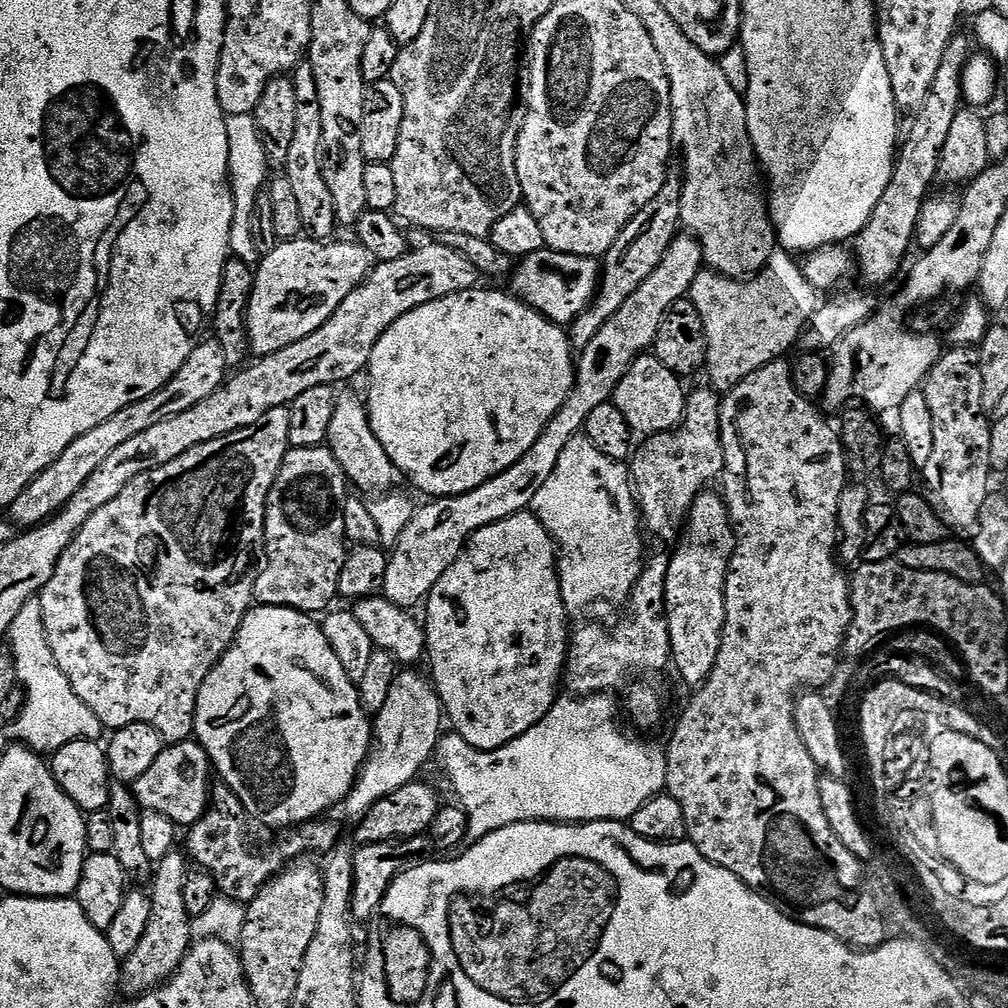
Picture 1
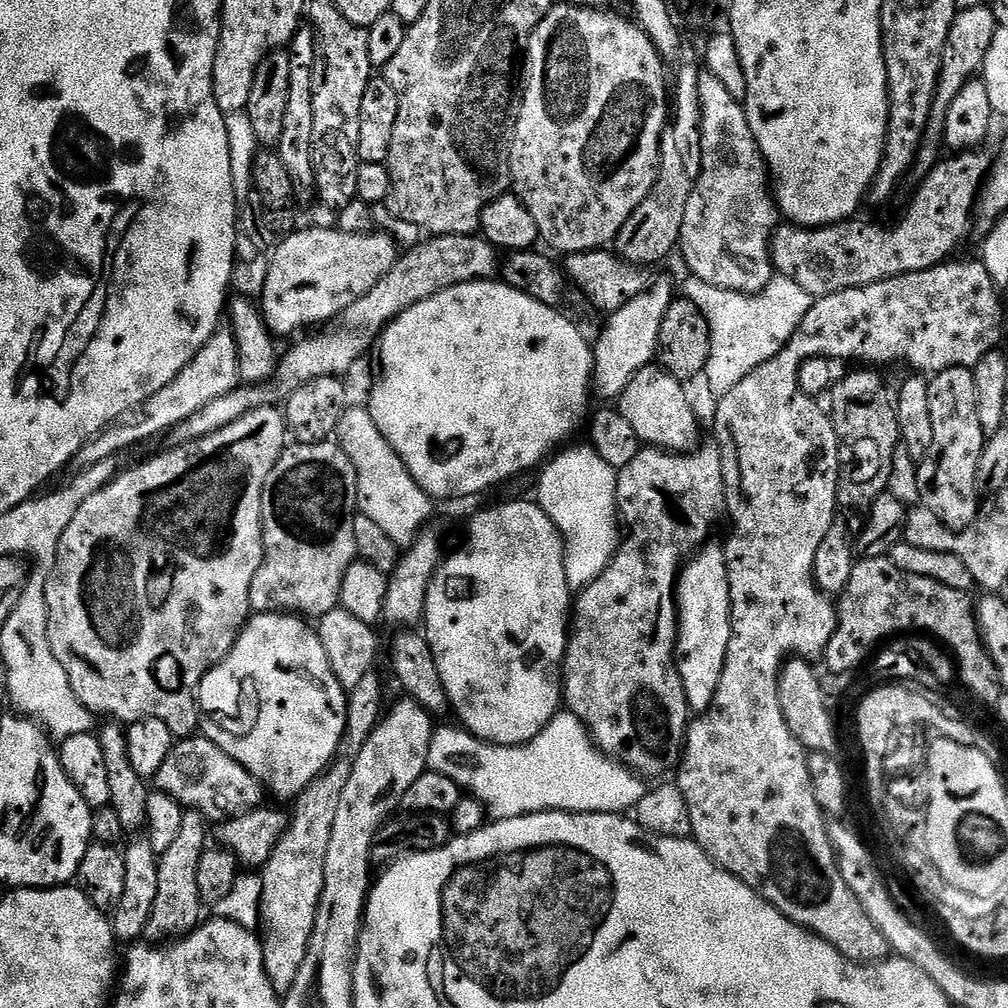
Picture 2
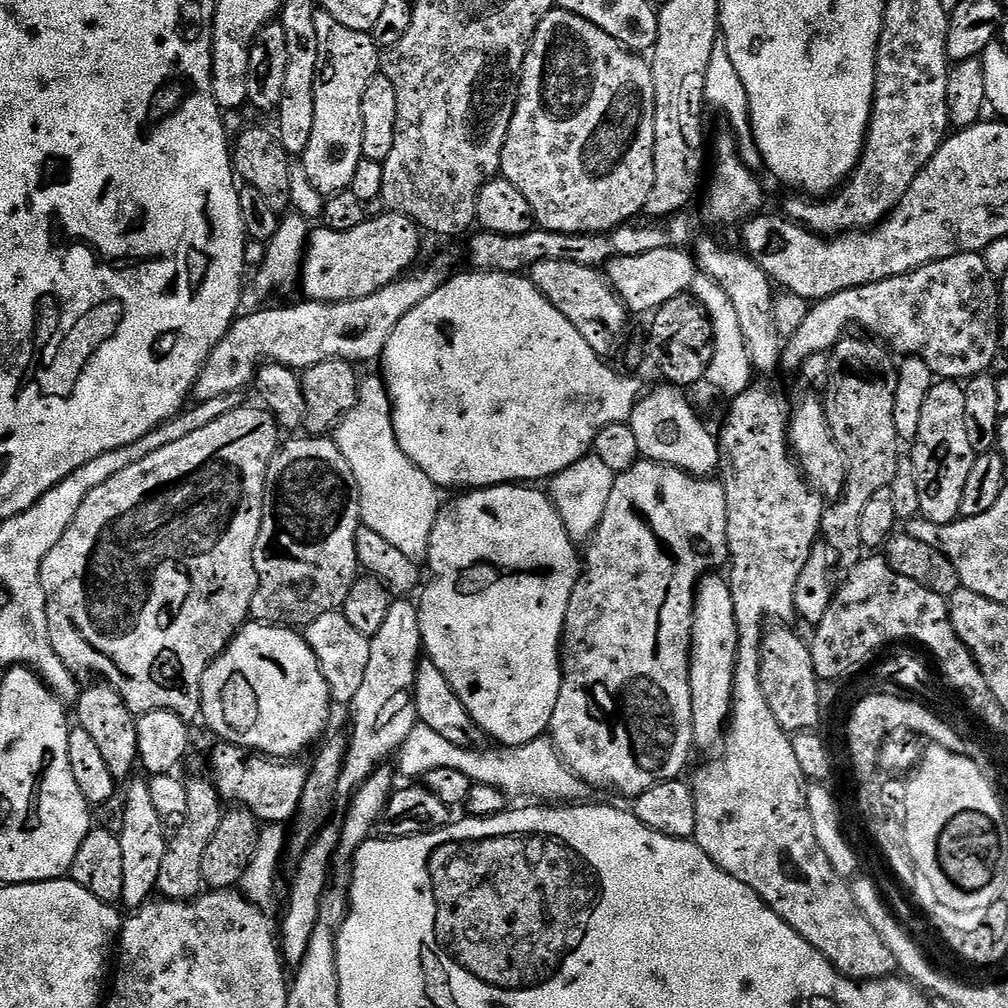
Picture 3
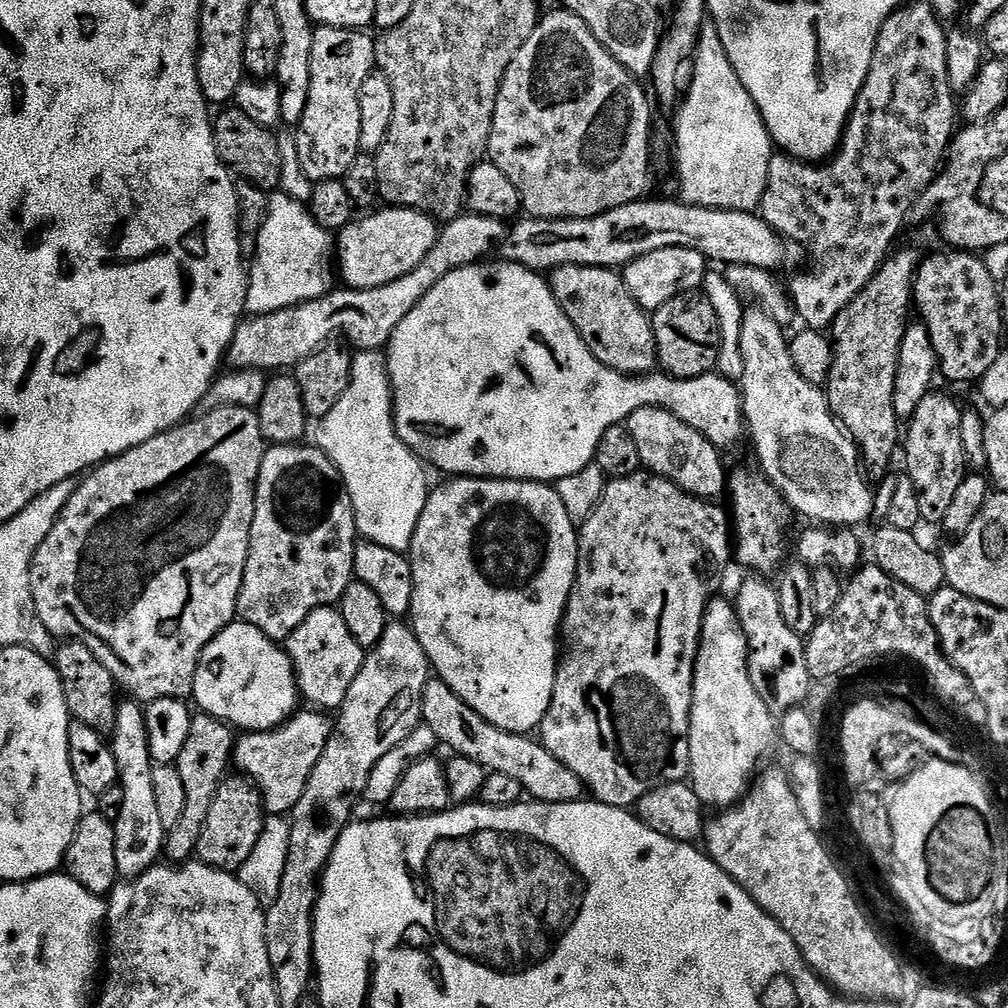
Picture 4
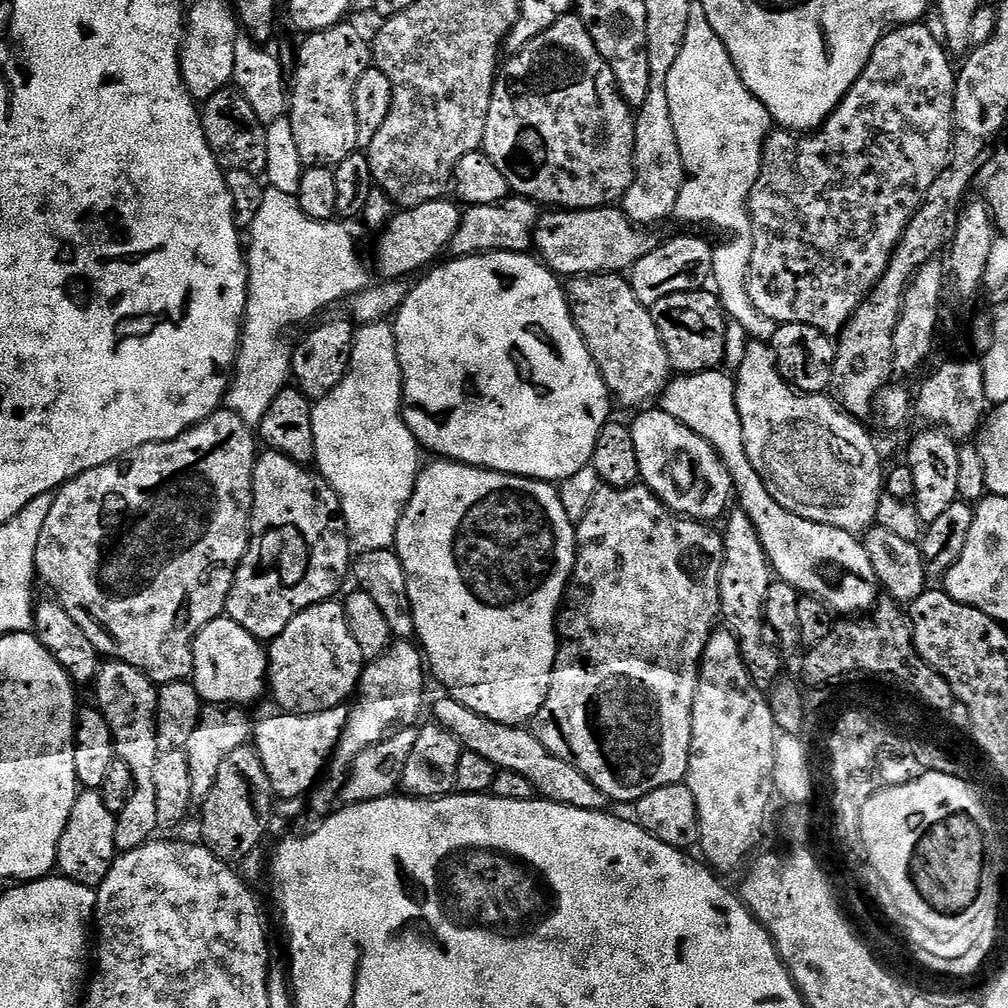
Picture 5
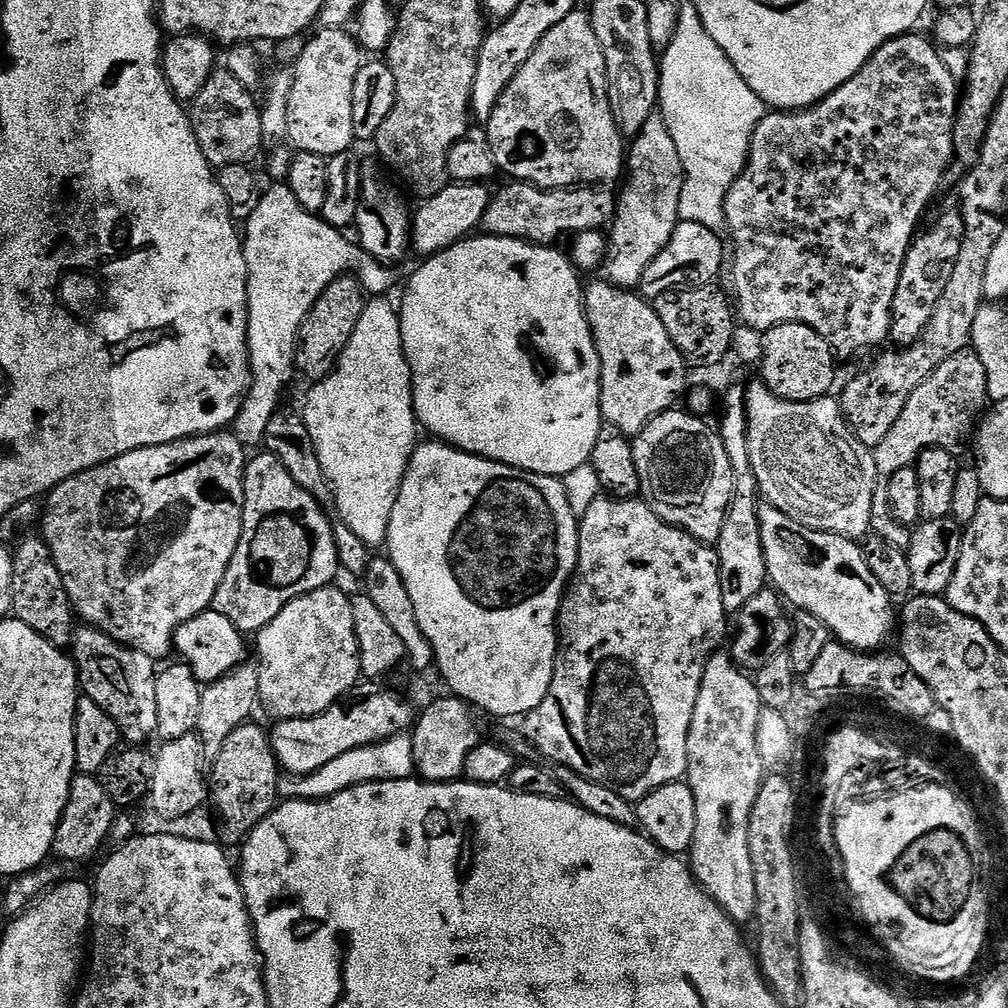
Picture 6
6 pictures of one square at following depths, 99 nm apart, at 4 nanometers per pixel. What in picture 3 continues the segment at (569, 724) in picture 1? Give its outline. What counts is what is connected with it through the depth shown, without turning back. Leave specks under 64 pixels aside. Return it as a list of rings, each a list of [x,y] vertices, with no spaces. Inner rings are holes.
[[[418,722],[414,730],[410,730],[404,745],[398,749],[400,772],[404,776],[419,777],[430,770],[438,770],[438,766],[447,766],[449,770],[462,770],[462,774],[466,774],[466,778],[470,778],[473,784],[494,786],[505,792],[509,798],[545,796],[548,799],[545,801],[548,802],[576,802],[586,791],[584,781],[579,780],[565,766],[551,739],[541,738],[529,744],[523,744],[520,748],[488,747],[454,746],[454,742],[440,737],[434,730],[430,730],[430,726]]]

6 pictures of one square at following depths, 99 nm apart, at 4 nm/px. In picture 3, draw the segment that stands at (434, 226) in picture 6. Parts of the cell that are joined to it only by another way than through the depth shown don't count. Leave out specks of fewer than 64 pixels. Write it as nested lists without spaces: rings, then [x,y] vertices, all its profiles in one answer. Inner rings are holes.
[[[385,211],[383,215],[376,216],[373,220],[372,217],[365,218],[358,226],[354,226],[354,230],[339,232],[320,226],[317,227],[317,232],[315,229],[309,235],[298,269],[298,284],[299,287],[304,287],[303,295],[307,299],[333,304],[343,300],[366,298],[388,284],[393,284],[395,280],[401,279],[417,263],[415,260],[420,252],[421,229],[410,218],[400,216],[397,212]]]

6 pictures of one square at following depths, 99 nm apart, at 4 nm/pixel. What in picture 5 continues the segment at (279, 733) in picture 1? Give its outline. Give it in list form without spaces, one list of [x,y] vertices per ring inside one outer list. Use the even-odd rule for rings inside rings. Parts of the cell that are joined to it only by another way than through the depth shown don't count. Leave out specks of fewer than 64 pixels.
[[[221,618],[210,622],[196,635],[196,641],[192,644],[194,662],[192,663],[191,683],[195,684],[196,692],[201,701],[212,706],[249,706],[260,695],[265,695],[266,681],[268,679],[268,653],[265,645],[256,637],[251,636],[238,622]]]

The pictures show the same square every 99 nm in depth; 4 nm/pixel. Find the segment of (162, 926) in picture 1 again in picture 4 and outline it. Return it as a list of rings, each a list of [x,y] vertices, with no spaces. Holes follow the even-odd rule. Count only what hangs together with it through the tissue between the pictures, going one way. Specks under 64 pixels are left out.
[[[193,715],[190,738],[186,738],[186,746],[182,746],[182,754],[178,754],[175,762],[186,789],[186,806],[182,809],[178,826],[170,829],[164,841],[163,855],[169,861],[187,862],[195,857],[198,838],[202,834],[202,826],[206,826],[210,805],[214,803],[214,794],[218,794],[220,785],[229,775],[228,764],[230,768],[237,739],[237,733],[231,724],[223,724],[213,716]]]

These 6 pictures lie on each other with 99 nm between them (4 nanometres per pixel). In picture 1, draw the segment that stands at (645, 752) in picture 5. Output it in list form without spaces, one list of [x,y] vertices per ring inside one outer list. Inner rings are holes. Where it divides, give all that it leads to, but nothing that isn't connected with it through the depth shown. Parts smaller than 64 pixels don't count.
[[[711,386],[696,388],[693,392],[691,389],[684,401],[684,418],[677,428],[643,437],[630,457],[630,475],[642,524],[656,536],[670,535],[676,523],[678,528],[697,496],[711,485],[708,483],[719,481],[724,475],[721,399],[721,393]],[[651,556],[647,557],[632,595],[626,601],[628,613],[613,630],[612,640],[604,644],[604,632],[596,624],[577,632],[575,629],[570,636],[566,661],[566,688],[568,684],[572,691],[569,693],[581,697],[620,692],[623,711],[625,708],[640,728],[656,728],[664,720],[664,684],[660,681],[660,671],[669,667],[672,659],[668,619],[664,617],[669,557]]]

